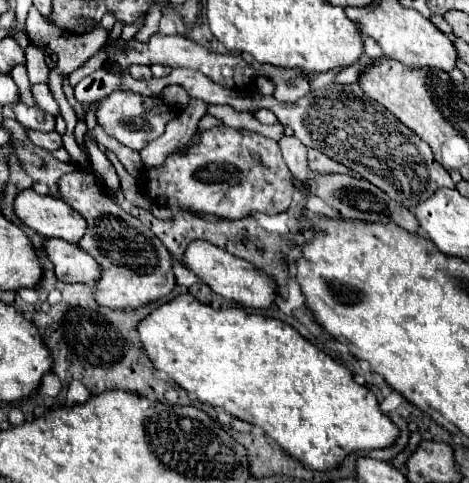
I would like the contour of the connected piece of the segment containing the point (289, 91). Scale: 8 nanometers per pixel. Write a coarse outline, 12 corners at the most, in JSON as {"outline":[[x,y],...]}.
{"outline":[[264,66],[276,82],[276,100],[294,102],[308,94],[310,78],[300,70]]}

